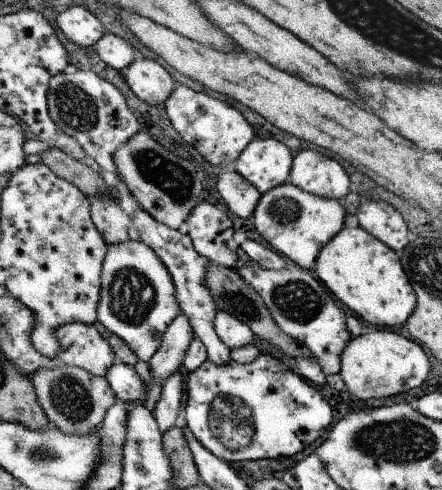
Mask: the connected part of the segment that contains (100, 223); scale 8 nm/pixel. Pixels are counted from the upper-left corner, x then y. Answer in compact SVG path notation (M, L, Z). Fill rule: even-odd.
M98 196L91 200L90 212L94 226L107 245L130 240L128 228L133 219L122 210L119 201L108 196Z

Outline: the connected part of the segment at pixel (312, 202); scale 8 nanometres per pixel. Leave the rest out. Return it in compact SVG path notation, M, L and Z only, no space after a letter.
M290 182L262 194L252 214L256 230L269 247L308 272L314 270L318 254L326 243L344 228L344 216L342 201L304 192Z

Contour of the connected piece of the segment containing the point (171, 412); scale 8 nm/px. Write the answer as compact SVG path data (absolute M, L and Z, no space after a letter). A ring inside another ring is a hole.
M178 369L164 381L160 400L156 402L156 406L152 410L156 424L160 426L163 433L170 430L170 428L176 427L175 422L184 395L184 376L180 374Z

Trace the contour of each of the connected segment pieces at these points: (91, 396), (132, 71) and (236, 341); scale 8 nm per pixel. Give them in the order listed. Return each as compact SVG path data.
M56 366L42 368L31 378L35 386L37 400L44 409L47 419L64 434L86 436L94 428L99 428L108 412L118 400L105 376L94 376L78 366Z
M140 55L120 74L128 82L130 90L152 106L164 104L176 85L172 76L158 62Z
M217 310L214 328L220 340L231 349L244 348L244 346L248 346L248 344L257 344L258 340L254 332L250 330L250 326L244 324L242 320L238 320L238 318L236 318L234 314L230 314L230 312Z

